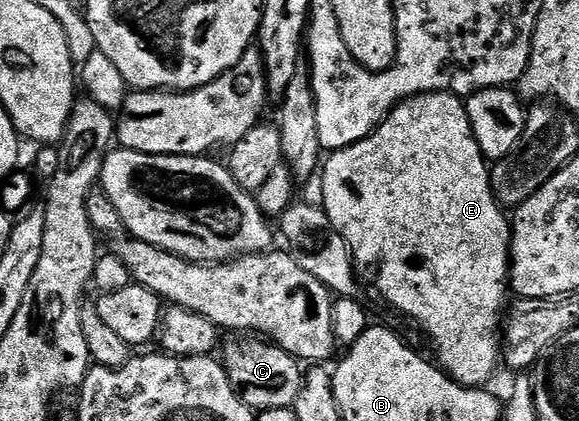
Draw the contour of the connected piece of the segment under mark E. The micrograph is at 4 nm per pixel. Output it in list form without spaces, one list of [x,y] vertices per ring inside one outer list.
[[[430,90],[422,94],[414,94],[413,97],[398,102],[386,114],[385,121],[363,141],[342,150],[332,151],[324,159],[320,178],[322,198],[320,201],[323,203],[323,209],[333,227],[344,236],[345,243],[349,245],[349,253],[353,256],[356,273],[364,281],[366,278],[381,293],[383,301],[390,302],[399,313],[414,318],[421,325],[422,332],[433,341],[433,346],[437,349],[436,361],[449,377],[461,383],[462,386],[484,387],[488,383],[485,381],[496,372],[497,362],[499,366],[503,358],[503,338],[499,331],[503,326],[503,311],[507,306],[505,297],[510,297],[511,294],[509,284],[511,222],[501,203],[497,201],[490,167],[475,140],[462,99],[444,90]]]

